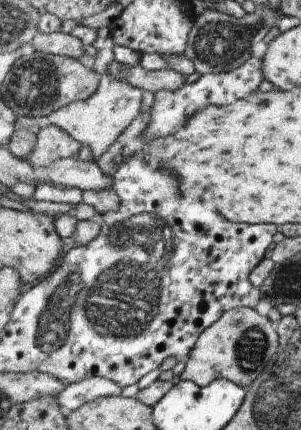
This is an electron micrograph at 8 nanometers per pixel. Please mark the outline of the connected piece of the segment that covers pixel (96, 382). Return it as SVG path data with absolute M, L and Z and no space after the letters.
M97 376L71 384L61 396L58 396L58 400L62 406L75 412L81 406L99 398L121 396L123 390L123 386L117 384L115 380Z

